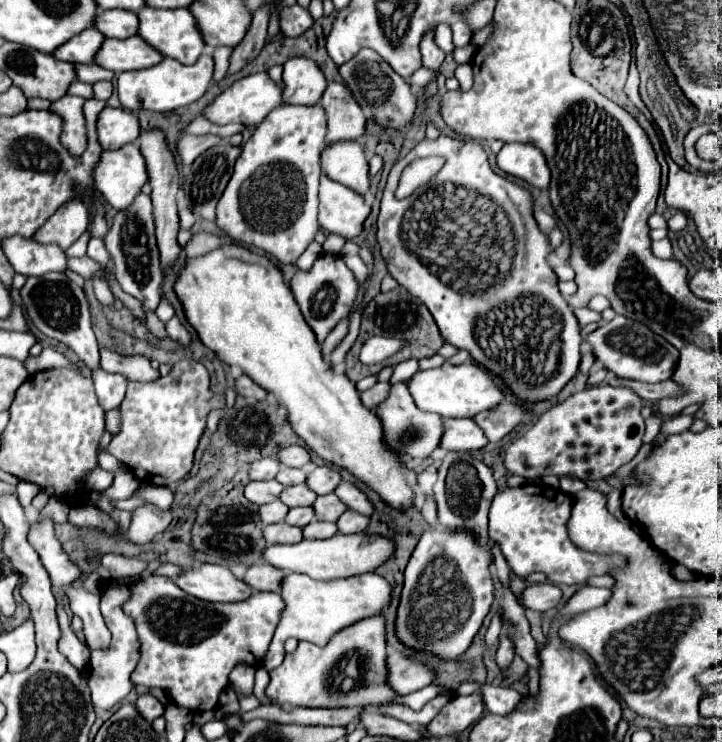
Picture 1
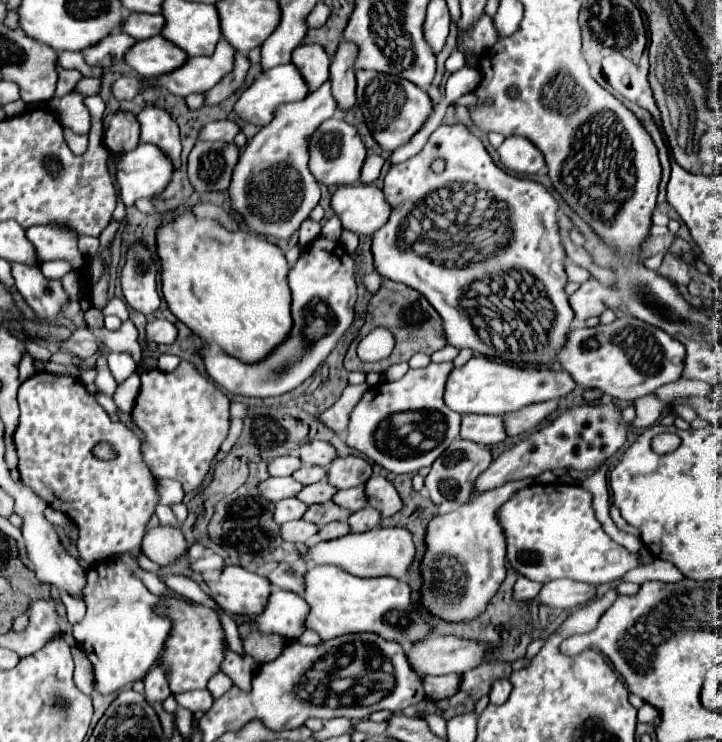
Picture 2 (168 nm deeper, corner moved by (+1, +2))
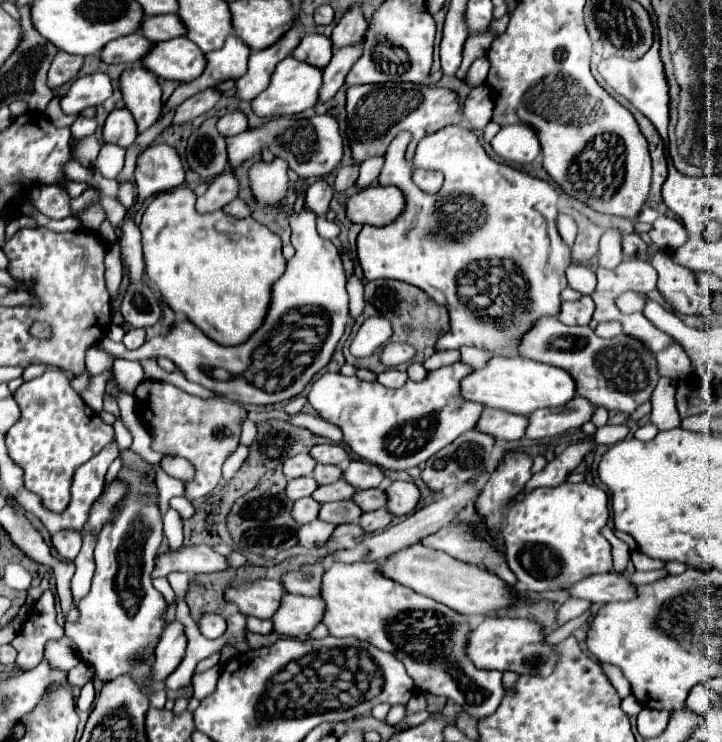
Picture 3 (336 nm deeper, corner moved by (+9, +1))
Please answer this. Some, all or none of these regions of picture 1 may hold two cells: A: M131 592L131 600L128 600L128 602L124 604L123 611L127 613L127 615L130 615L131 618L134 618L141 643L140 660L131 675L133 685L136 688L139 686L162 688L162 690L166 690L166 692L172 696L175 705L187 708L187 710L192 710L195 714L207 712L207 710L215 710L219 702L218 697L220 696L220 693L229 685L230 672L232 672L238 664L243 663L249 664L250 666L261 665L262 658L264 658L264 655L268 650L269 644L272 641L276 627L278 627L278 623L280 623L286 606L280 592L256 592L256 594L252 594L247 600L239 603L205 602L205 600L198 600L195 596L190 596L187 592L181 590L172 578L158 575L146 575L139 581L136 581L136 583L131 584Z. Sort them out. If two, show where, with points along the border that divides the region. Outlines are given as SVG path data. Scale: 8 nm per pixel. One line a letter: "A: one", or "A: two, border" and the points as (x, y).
A: one

